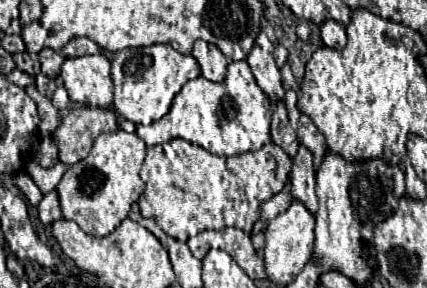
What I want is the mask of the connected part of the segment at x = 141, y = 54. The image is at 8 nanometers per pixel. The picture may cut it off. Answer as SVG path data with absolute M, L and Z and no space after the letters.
M153 44L147 48L125 48L111 62L111 78L115 84L113 106L117 114L133 124L151 124L163 118L175 94L185 82L197 78L201 68L191 54L179 54L169 44Z

